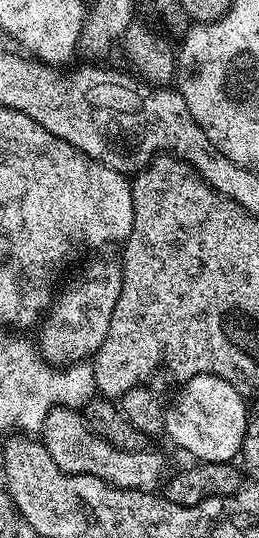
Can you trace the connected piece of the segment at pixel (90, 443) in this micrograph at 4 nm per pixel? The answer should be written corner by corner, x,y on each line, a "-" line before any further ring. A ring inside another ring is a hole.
53,408
44,420
40,442
52,454
52,462
62,472
76,476
95,476
117,488
157,489
157,484
167,479
166,460
158,452
125,452
100,438
89,428
77,408

